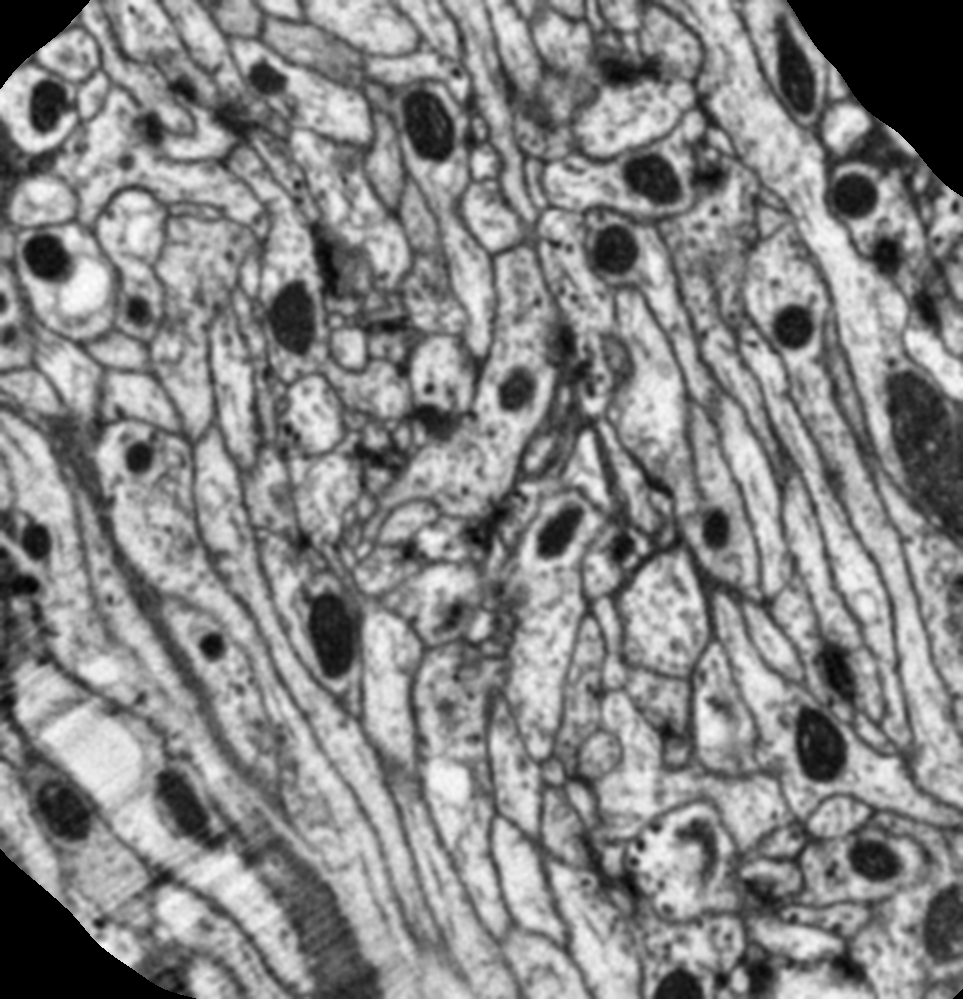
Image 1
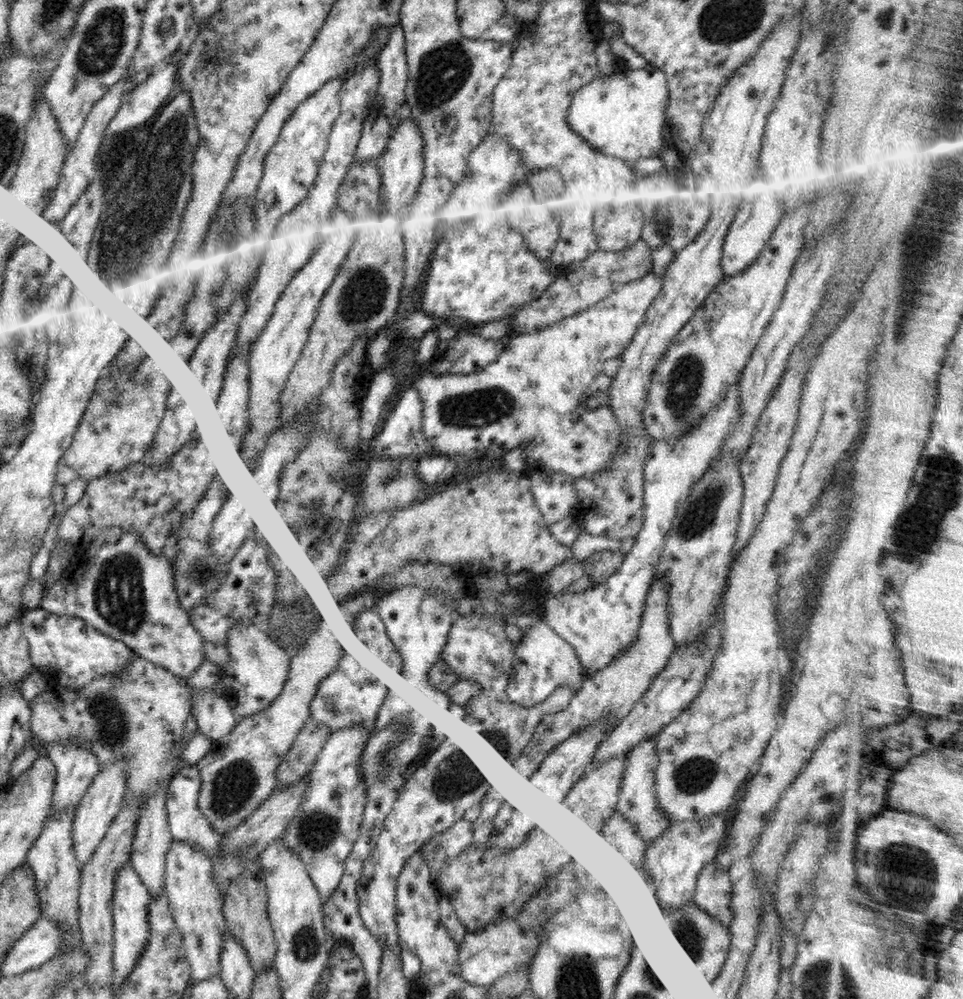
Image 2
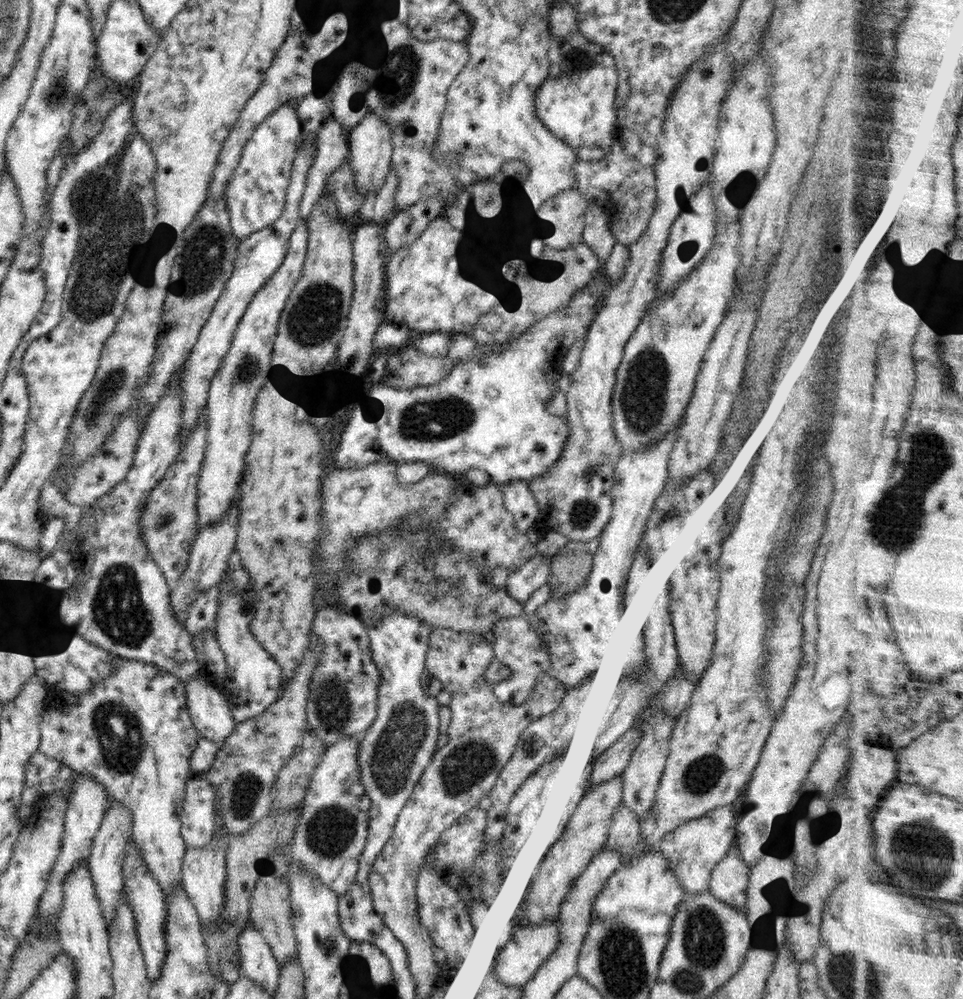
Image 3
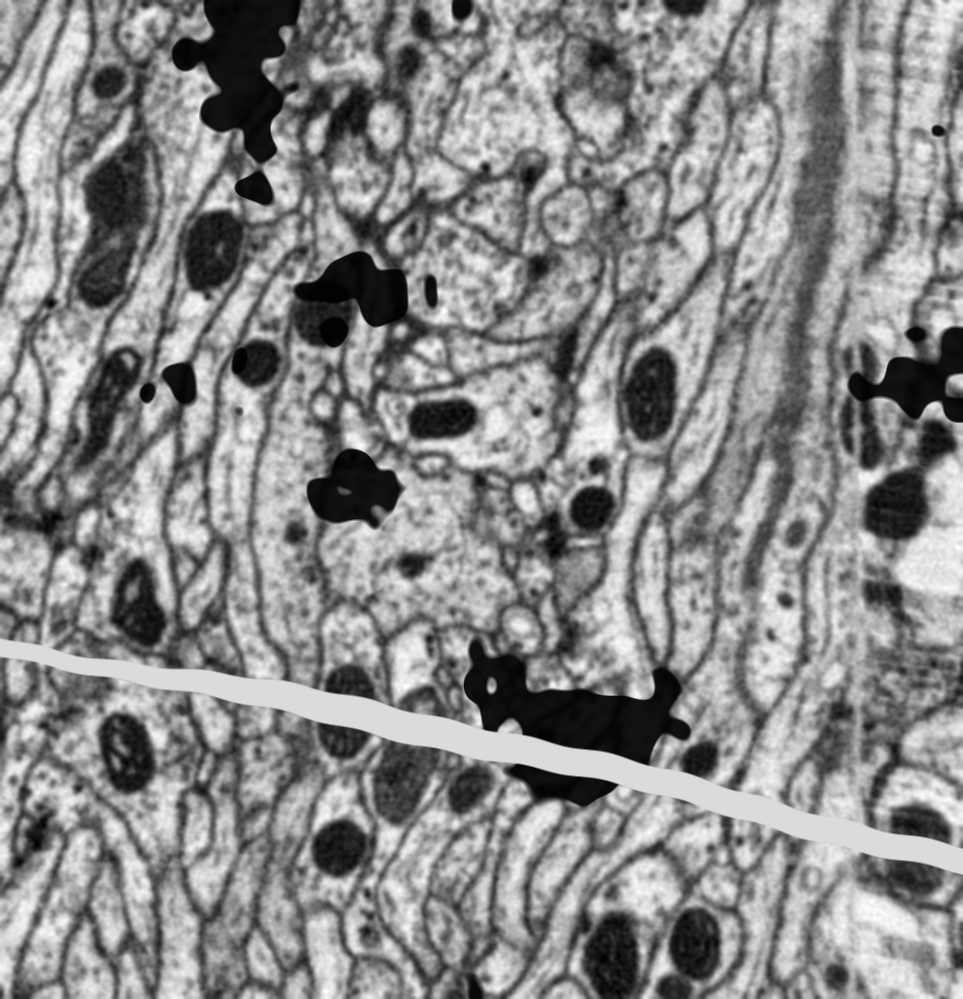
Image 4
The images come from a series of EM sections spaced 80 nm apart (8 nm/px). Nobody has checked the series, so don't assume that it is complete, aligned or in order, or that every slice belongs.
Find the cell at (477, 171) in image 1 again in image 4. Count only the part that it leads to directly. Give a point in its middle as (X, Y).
(217, 728)

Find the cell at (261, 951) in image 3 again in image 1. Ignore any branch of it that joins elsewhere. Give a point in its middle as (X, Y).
(278, 0)

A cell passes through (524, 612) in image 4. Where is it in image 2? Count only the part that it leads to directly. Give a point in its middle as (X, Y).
(544, 662)

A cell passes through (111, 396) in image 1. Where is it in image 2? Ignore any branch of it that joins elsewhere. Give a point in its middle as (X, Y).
(637, 802)

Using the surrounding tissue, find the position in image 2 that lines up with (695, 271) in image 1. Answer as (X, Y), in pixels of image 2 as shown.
(167, 496)

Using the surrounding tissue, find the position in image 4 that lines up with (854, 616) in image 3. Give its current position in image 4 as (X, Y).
(854, 599)

